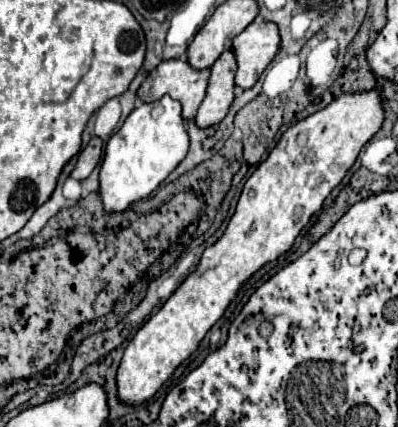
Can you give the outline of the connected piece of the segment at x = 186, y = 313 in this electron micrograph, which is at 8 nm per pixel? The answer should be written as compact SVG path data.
M373 89L369 93L345 93L325 109L297 121L283 133L275 149L271 149L269 157L247 179L235 215L231 217L223 237L205 249L197 269L179 285L179 289L165 301L165 305L143 323L143 327L129 341L117 371L121 401L129 405L139 405L157 393L157 389L173 375L173 371L199 347L207 331L223 317L229 303L237 297L241 285L263 265L275 261L293 247L301 229L309 223L313 213L317 213L323 207L327 195L343 181L345 173L357 161L357 155L363 149L363 145L381 129L381 123L381 99L377 89Z

